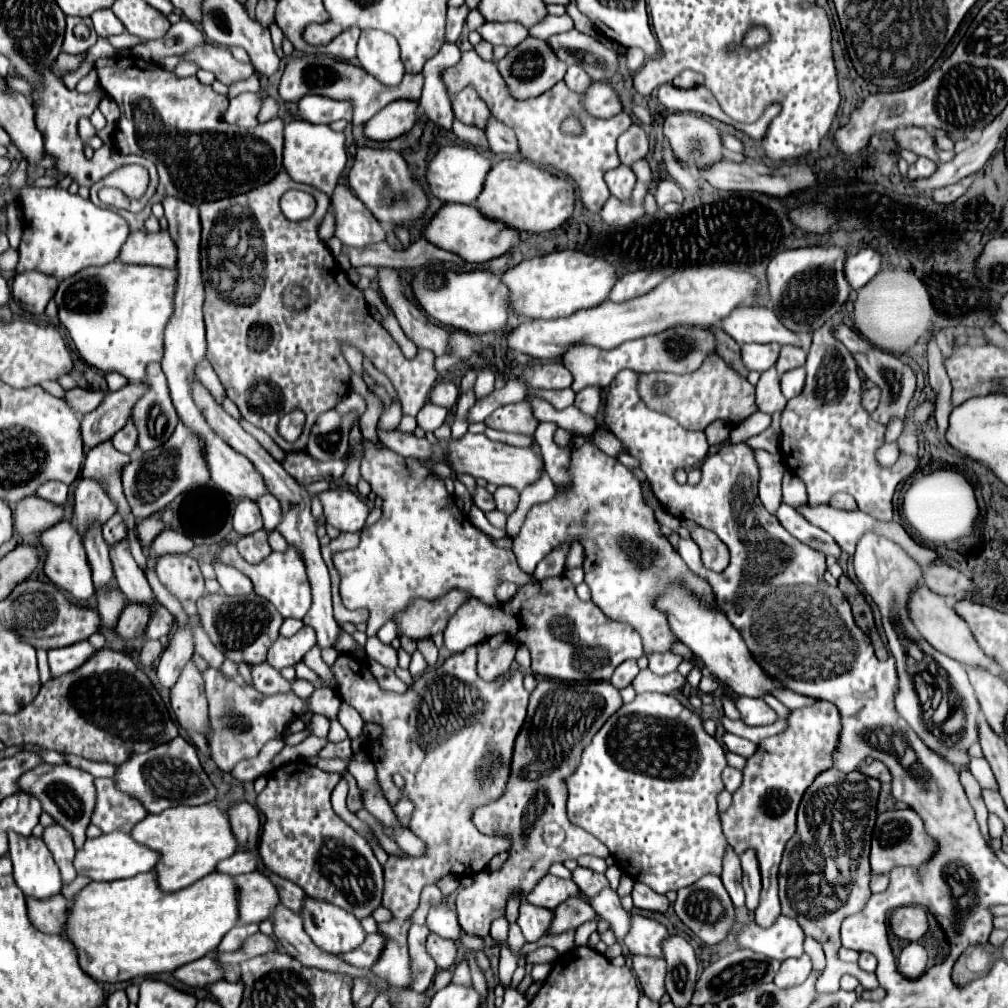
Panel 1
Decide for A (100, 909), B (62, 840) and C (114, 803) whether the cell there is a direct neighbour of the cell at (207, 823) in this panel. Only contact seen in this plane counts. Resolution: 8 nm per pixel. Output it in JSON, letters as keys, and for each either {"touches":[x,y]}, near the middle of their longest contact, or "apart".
{"A":{"touches":[179,889]},"B":"apart","C":{"touches":[138,822]}}

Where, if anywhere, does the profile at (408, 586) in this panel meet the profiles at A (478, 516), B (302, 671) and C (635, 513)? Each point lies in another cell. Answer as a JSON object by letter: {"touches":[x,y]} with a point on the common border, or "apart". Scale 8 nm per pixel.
{"A":{"touches":[477,527]},"B":"apart","C":{"touches":[517,563]}}

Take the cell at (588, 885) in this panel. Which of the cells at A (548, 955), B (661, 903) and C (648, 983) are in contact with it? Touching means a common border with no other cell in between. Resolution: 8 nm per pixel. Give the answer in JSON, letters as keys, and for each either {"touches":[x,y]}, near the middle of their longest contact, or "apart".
{"A":"apart","B":"apart","C":"apart"}

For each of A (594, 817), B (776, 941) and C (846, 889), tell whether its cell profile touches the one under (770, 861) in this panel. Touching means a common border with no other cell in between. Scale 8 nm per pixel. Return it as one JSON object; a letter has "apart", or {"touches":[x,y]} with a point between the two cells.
{"A":{"touches":[722,830]},"B":{"touches":[767,926]},"C":{"touches":[792,835]}}

